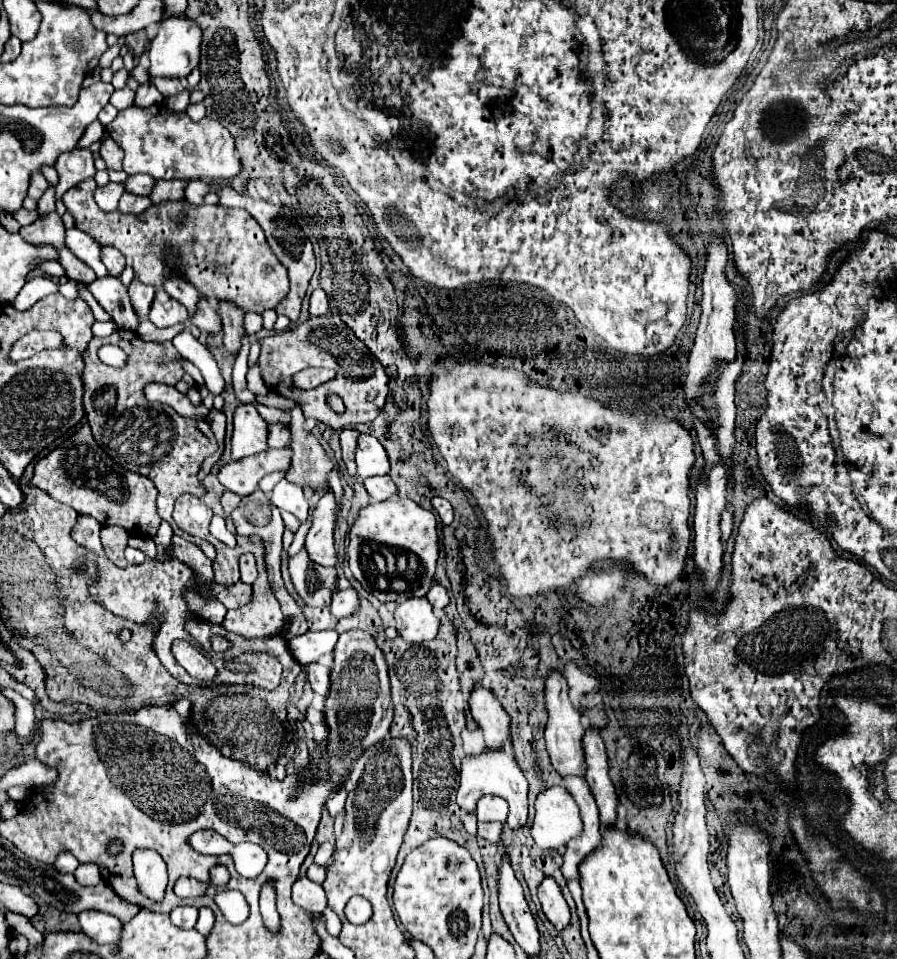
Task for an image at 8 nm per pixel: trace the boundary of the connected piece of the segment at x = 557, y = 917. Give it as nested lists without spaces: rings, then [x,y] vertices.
[[[545,877],[539,885],[539,901],[545,917],[555,925],[557,931],[563,931],[569,925],[569,905],[563,899],[563,893],[555,879]]]

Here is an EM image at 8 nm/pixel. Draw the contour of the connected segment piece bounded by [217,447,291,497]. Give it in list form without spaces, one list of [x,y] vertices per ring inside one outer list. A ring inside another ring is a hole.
[[[267,449],[253,457],[243,457],[241,461],[229,461],[221,465],[217,479],[221,485],[241,497],[251,495],[259,481],[273,471],[287,471],[291,463],[291,449]]]

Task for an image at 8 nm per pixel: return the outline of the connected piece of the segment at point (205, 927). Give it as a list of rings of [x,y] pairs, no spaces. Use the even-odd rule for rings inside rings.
[[[201,907],[199,909],[199,921],[195,925],[195,929],[199,929],[203,935],[209,935],[211,927],[213,927],[213,921],[215,921],[215,915],[209,907]]]

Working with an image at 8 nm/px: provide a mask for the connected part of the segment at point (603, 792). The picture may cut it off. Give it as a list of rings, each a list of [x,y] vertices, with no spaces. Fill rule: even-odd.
[[[587,729],[583,737],[583,747],[587,755],[587,775],[585,781],[591,787],[591,793],[597,801],[601,823],[605,827],[613,827],[617,821],[617,807],[619,807],[619,795],[617,789],[609,777],[609,763],[603,739],[599,737],[597,729]]]

